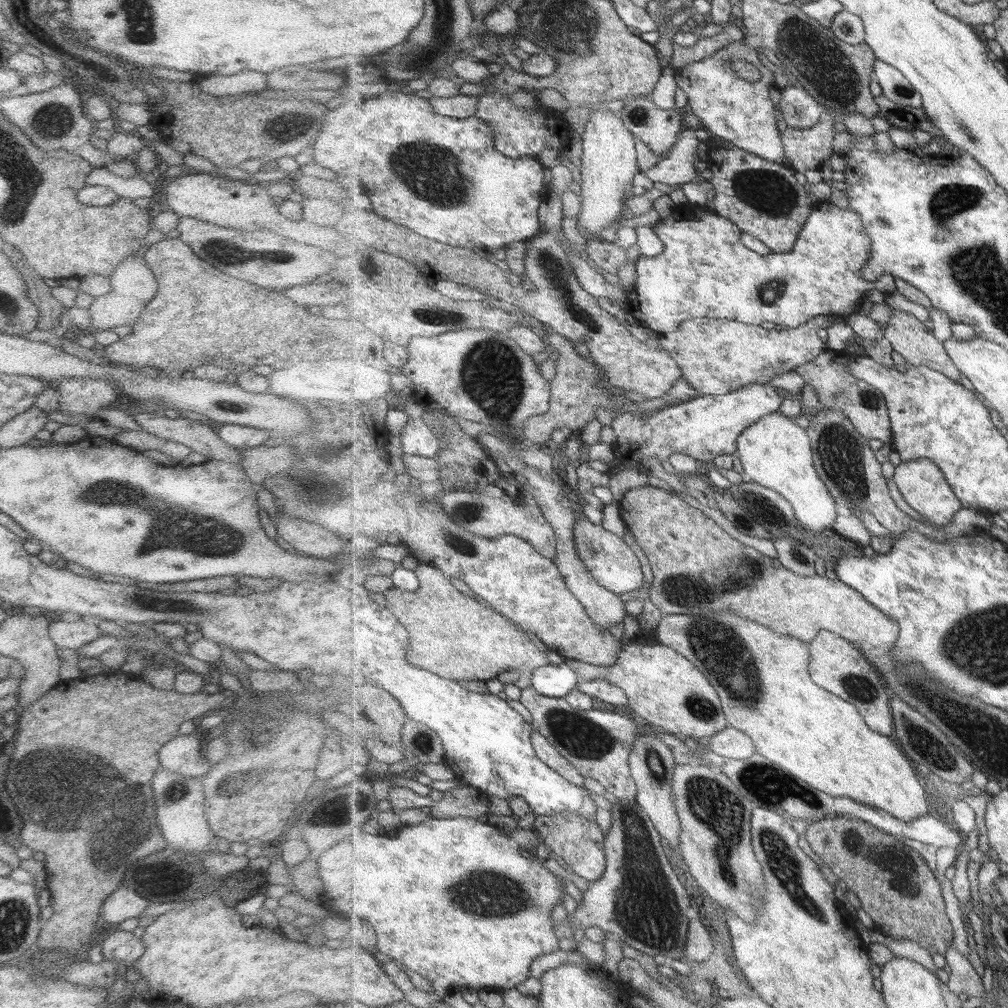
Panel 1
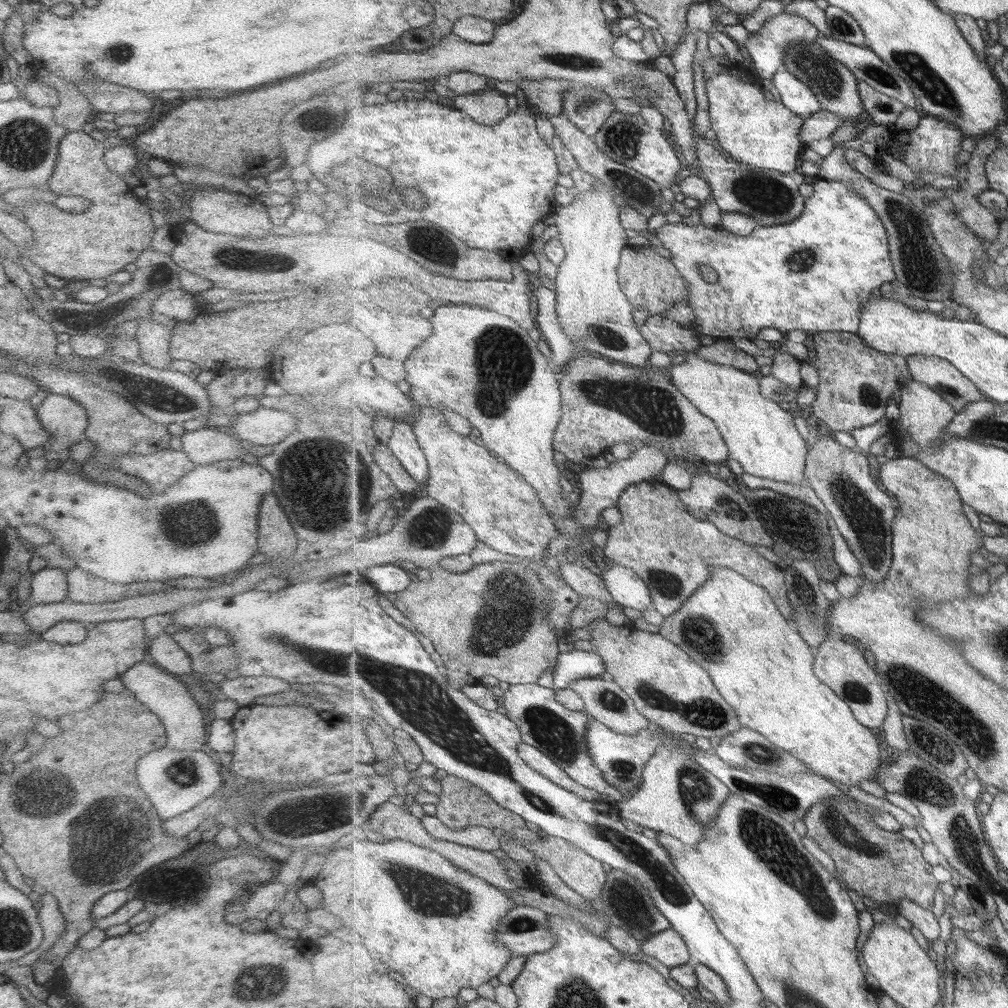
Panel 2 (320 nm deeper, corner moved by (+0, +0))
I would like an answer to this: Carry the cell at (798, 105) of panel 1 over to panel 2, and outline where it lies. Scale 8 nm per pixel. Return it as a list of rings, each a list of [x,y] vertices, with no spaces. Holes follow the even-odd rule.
[[[787,68],[779,69],[772,81],[780,94],[780,102],[797,116],[807,119],[823,109],[815,92]]]

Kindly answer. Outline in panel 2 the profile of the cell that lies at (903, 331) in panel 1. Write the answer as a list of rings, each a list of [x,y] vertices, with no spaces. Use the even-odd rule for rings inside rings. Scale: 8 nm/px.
[[[911,354],[907,358],[914,380],[938,392],[957,412],[969,403],[986,398],[980,388],[948,360],[925,354]]]

